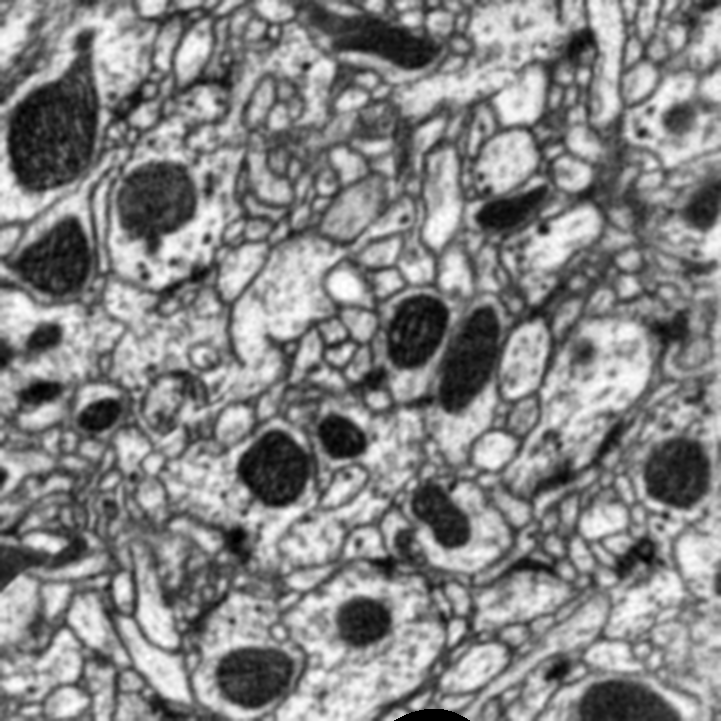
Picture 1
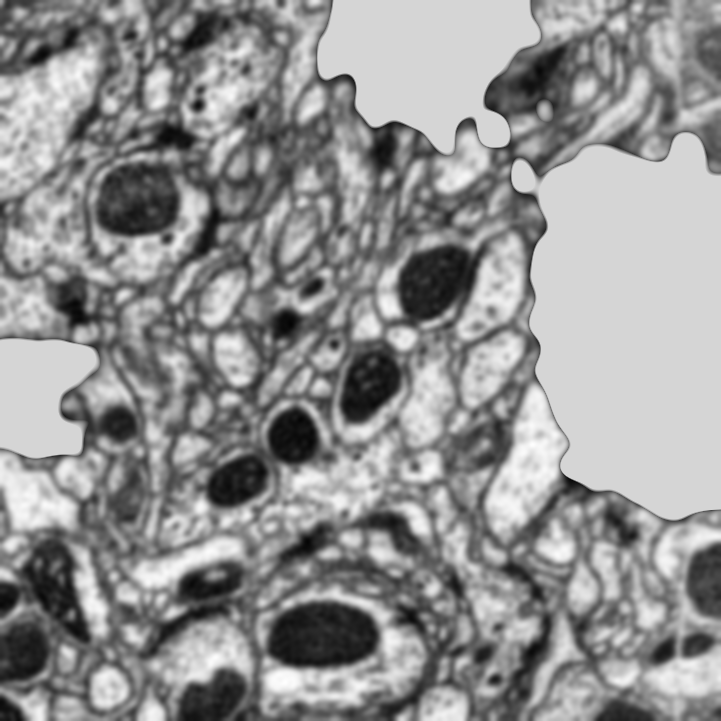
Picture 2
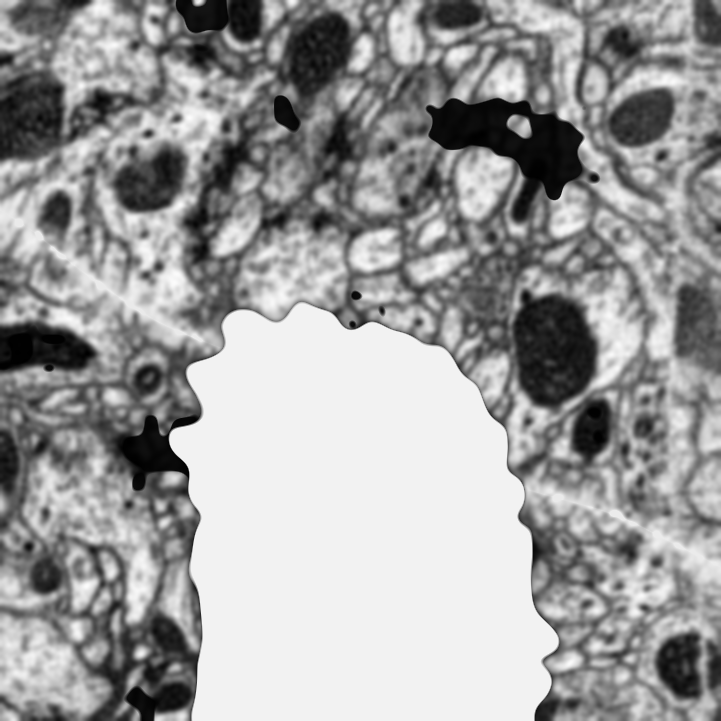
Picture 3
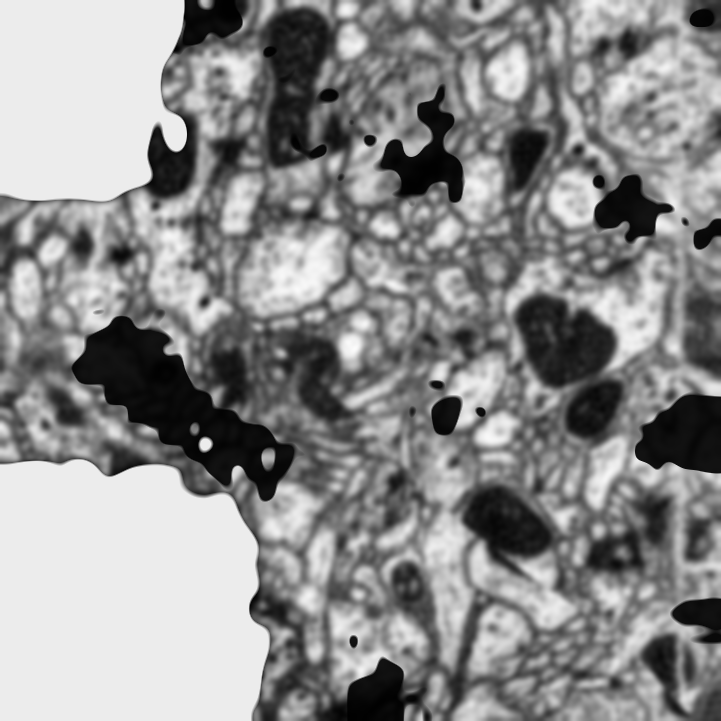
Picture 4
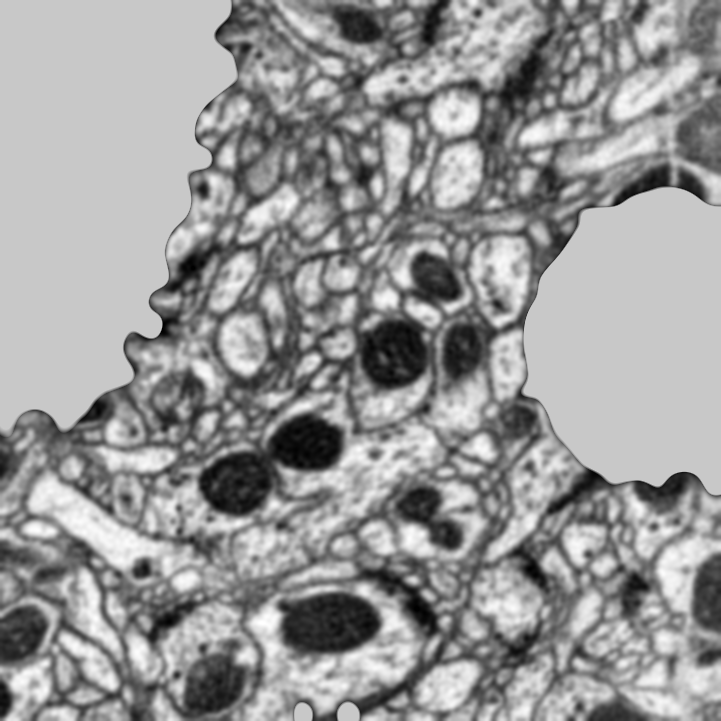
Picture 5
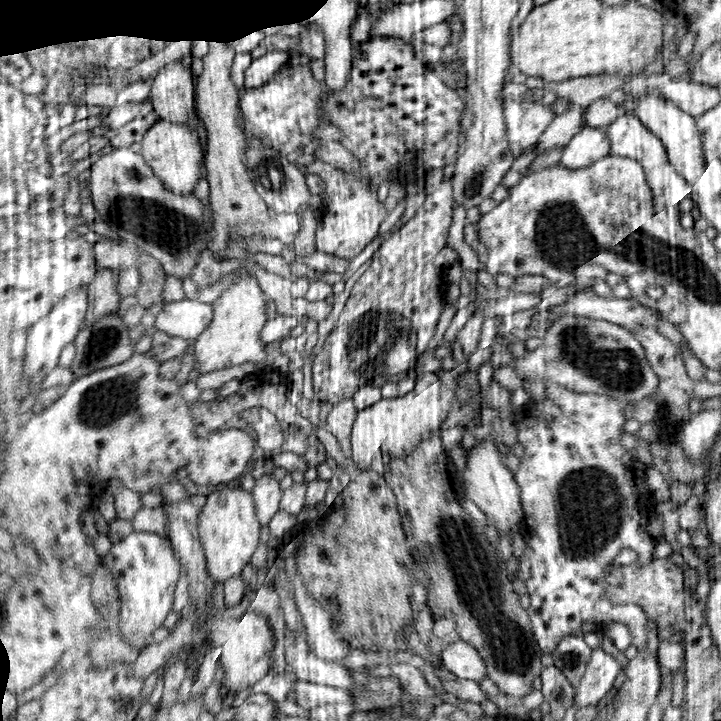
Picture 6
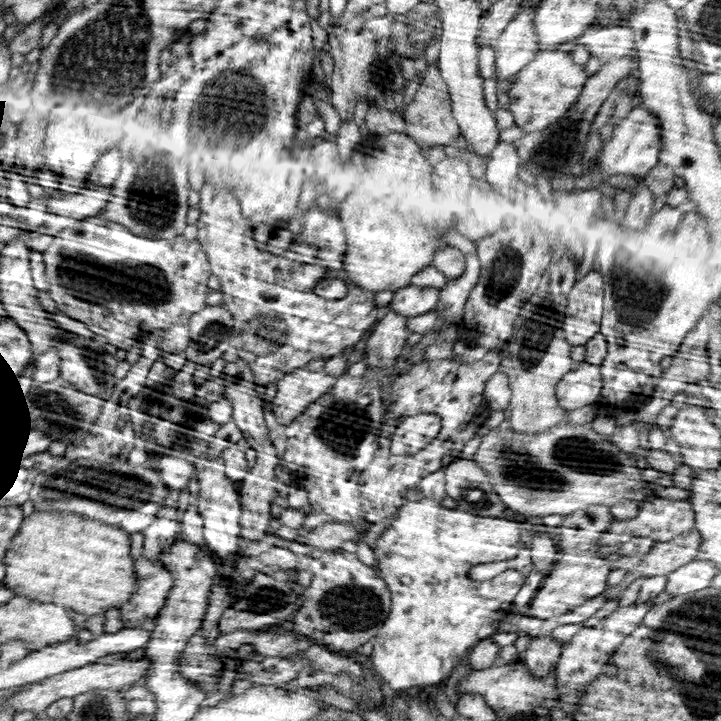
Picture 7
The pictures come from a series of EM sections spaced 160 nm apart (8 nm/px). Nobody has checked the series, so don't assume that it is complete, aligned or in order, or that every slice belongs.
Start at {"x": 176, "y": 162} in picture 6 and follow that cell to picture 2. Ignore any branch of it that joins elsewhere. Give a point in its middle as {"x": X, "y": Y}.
{"x": 442, "y": 710}

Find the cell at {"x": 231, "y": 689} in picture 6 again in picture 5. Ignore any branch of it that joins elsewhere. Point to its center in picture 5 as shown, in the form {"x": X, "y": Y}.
{"x": 458, "y": 112}

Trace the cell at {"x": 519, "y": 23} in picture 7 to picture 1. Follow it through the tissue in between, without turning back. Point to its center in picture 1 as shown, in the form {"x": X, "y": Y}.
{"x": 484, "y": 127}

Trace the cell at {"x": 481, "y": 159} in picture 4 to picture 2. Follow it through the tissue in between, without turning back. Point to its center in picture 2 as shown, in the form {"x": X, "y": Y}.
{"x": 461, "y": 160}

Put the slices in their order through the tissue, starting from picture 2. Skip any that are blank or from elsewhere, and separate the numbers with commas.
2, 5, 1, 7, 3, 4, 6

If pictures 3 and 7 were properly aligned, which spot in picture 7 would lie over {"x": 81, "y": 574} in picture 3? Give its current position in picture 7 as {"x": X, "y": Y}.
{"x": 162, "y": 491}

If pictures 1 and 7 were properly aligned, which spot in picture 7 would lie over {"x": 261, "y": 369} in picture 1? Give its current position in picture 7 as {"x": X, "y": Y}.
{"x": 331, "y": 329}

